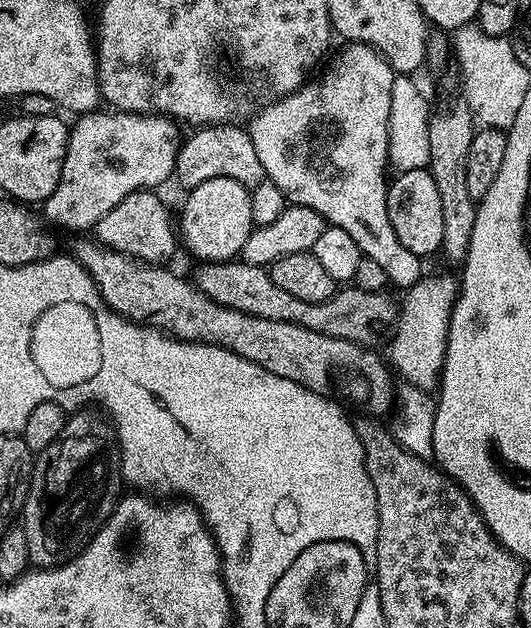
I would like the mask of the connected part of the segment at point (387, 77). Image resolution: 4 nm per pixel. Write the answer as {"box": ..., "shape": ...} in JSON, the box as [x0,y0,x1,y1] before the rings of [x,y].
{"box":[247,43,418,290],"shape":[[[349,43],[334,56],[331,57],[332,65],[317,80],[309,79],[296,92],[273,99],[268,102],[272,104],[266,105],[260,113],[257,111],[247,130],[258,159],[262,161],[266,179],[282,190],[285,201],[310,206],[310,210],[317,212],[331,227],[346,230],[346,234],[358,242],[361,253],[374,258],[374,262],[386,270],[389,285],[397,284],[400,290],[407,290],[416,285],[418,258],[398,242],[398,234],[394,234],[394,226],[390,226],[390,214],[386,214],[390,180],[384,177],[384,171],[390,168],[390,90],[397,73],[392,71],[381,52],[365,44]]]}

